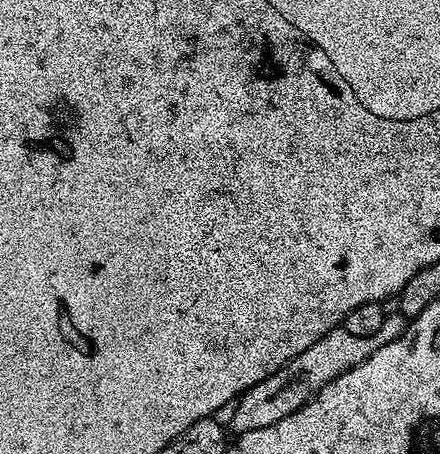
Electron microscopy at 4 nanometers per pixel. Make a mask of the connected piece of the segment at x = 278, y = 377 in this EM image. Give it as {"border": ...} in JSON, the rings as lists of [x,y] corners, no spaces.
{"border":[[[397,315],[385,316],[381,328],[366,338],[358,338],[342,326],[330,330],[322,338],[318,338],[318,342],[310,346],[310,350],[302,350],[298,358],[294,358],[289,364],[270,374],[270,378],[258,382],[258,386],[246,390],[239,396],[231,431],[239,434],[250,430],[262,430],[262,426],[274,426],[282,422],[282,418],[294,414],[302,406],[310,403],[320,393],[322,386],[334,382],[334,378],[346,374],[346,370],[358,366],[358,362],[370,358],[370,354],[386,346],[386,342],[394,342],[394,338],[404,333],[405,327],[405,317]]]}

